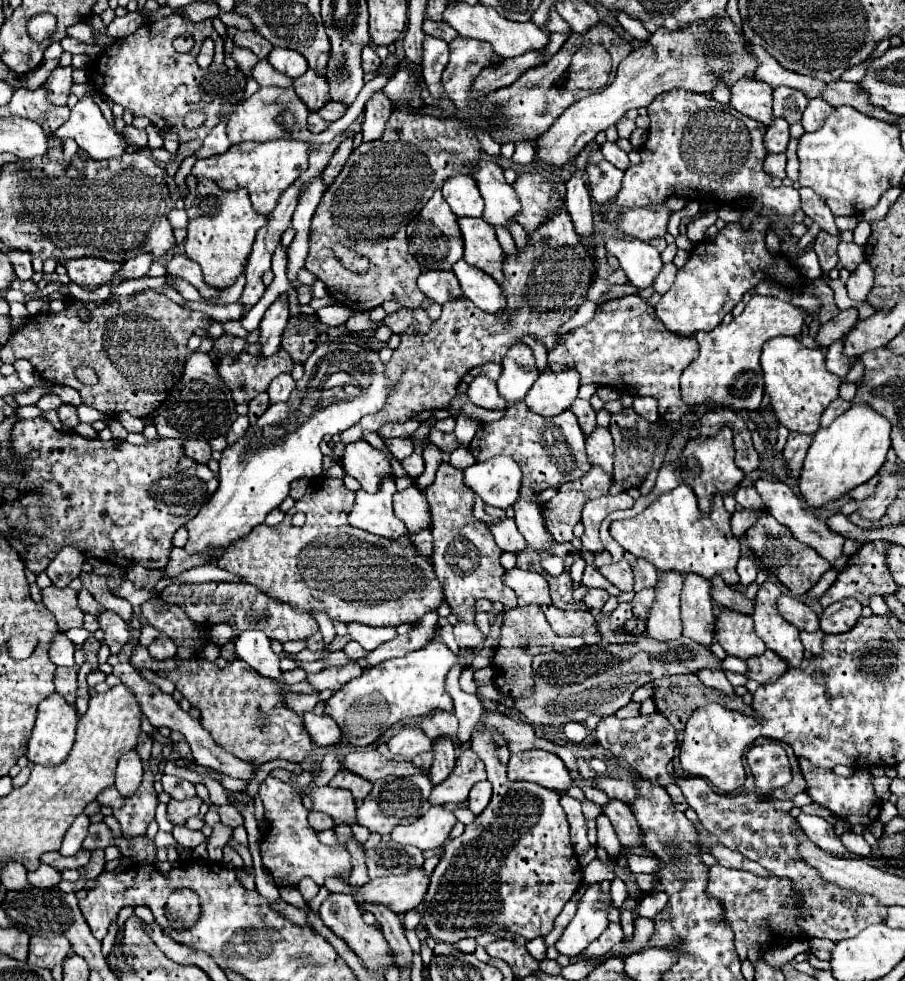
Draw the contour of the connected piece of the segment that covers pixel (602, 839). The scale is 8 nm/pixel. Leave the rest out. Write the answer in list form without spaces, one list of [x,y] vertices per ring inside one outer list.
[[[601,814],[597,818],[597,830],[599,830],[599,838],[597,838],[597,846],[607,850],[607,854],[611,858],[619,858],[621,856],[621,844],[617,840],[617,834],[613,830],[613,826],[609,824],[609,818],[605,814]]]

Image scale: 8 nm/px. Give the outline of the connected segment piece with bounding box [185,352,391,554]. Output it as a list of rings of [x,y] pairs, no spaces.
[[[373,352],[373,356],[367,356],[367,360],[371,362],[371,370],[373,370],[373,382],[371,386],[365,388],[363,394],[351,398],[351,400],[337,400],[329,406],[323,406],[319,410],[313,412],[313,390],[309,390],[309,374],[305,374],[291,398],[287,402],[277,402],[271,404],[267,408],[267,412],[257,420],[255,428],[249,428],[245,432],[245,436],[241,440],[237,440],[233,446],[227,446],[221,454],[221,462],[219,462],[219,488],[213,494],[213,498],[209,500],[207,506],[203,506],[203,510],[199,510],[199,514],[187,522],[187,530],[189,530],[189,542],[185,544],[185,550],[189,554],[199,554],[203,552],[207,546],[211,546],[213,550],[225,550],[233,540],[243,538],[245,534],[251,532],[251,528],[255,528],[257,524],[263,524],[265,516],[275,510],[287,496],[289,496],[289,484],[297,478],[317,478],[323,472],[323,452],[321,452],[321,442],[325,436],[337,436],[343,430],[355,426],[363,416],[367,414],[377,414],[387,400],[387,394],[391,392],[391,384],[387,380],[385,374],[385,362],[379,360],[379,354]]]

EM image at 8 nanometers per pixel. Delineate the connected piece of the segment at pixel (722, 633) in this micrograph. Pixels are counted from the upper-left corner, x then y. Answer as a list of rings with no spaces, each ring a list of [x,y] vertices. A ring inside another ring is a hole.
[[[723,608],[715,618],[715,626],[719,628],[717,640],[729,656],[747,660],[761,656],[767,650],[755,634],[753,618],[749,614],[739,614],[735,610]]]

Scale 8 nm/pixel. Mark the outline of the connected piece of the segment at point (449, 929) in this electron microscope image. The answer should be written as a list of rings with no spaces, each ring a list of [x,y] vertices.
[[[475,726],[471,734],[471,750],[485,762],[487,780],[493,784],[493,798],[489,806],[465,826],[465,832],[459,838],[447,842],[445,854],[431,874],[431,884],[425,896],[423,924],[435,940],[447,944],[461,938],[477,938],[485,932],[495,932],[497,928],[511,930],[525,940],[547,936],[555,918],[583,880],[581,866],[571,846],[567,816],[559,804],[559,794],[535,782],[511,782],[505,774],[507,766],[497,756],[499,744],[493,736],[495,730],[487,730],[487,726]]]

